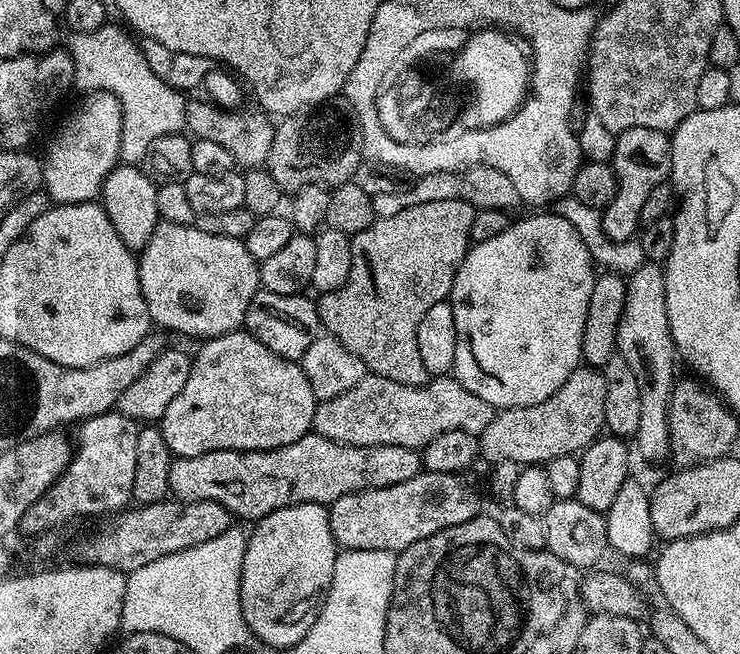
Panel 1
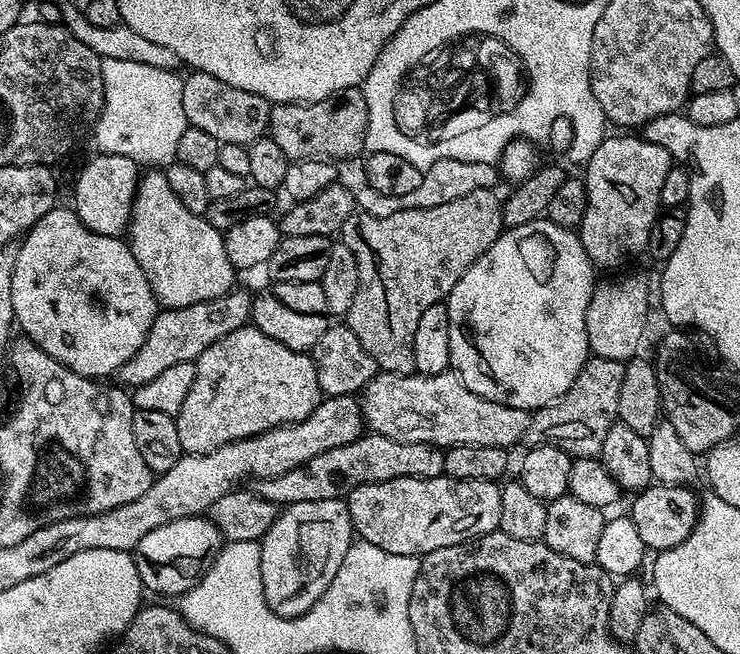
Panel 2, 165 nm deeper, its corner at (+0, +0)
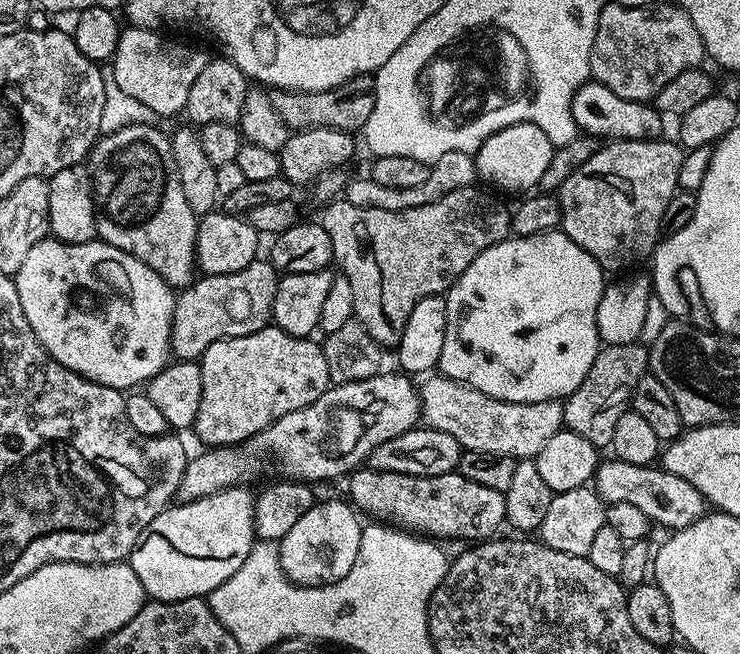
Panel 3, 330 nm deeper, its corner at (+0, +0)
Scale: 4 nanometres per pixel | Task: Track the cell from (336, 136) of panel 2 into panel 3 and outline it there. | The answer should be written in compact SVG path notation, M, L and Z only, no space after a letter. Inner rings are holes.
M366 75L355 76L342 86L325 92L289 92L287 88L277 88L269 91L268 97L274 110L278 110L278 118L282 118L282 122L286 122L290 130L326 126L356 134L363 130L366 118L370 118L370 110L374 110L375 93L375 79L371 75Z

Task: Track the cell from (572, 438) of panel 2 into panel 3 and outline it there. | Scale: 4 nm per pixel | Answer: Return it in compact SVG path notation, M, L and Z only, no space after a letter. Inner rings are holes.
M643 343L601 347L594 358L594 366L590 366L590 374L582 378L582 386L563 401L564 428L574 434L582 434L582 438L595 444L597 449L607 449L614 438L618 418L629 411L632 388L638 386L648 371L648 348Z

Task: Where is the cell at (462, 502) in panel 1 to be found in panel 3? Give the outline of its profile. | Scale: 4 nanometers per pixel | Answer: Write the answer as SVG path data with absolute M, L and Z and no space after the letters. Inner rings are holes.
M361 466L347 477L346 483L347 499L361 513L369 512L372 515L369 517L383 518L389 525L404 530L419 530L424 534L441 532L444 536L468 540L464 542L484 542L495 537L499 533L496 531L500 527L503 529L506 524L503 492L490 490L490 486L478 486L478 482L462 478L459 471L437 476L415 476Z

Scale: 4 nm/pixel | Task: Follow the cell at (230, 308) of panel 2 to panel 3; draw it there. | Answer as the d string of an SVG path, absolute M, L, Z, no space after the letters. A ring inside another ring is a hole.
M257 258L250 266L246 266L246 270L238 270L234 274L218 274L217 276L201 275L193 280L176 298L174 318L172 319L171 355L177 361L199 361L200 355L214 342L228 340L231 336L249 336L258 330L269 327L277 279L278 273L271 263L267 259Z

